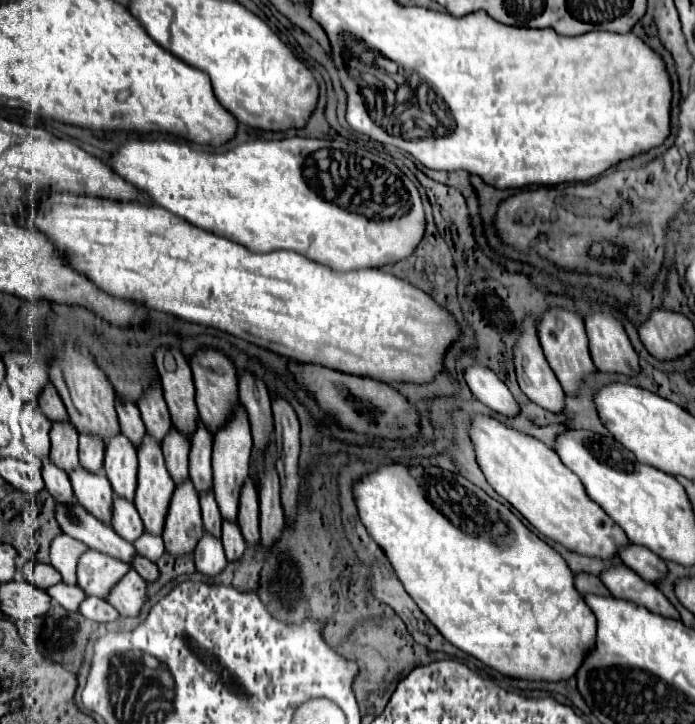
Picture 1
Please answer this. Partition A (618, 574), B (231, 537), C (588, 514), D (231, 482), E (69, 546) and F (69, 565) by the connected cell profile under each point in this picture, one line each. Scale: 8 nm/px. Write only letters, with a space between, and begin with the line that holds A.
A
B
C
D
E F

